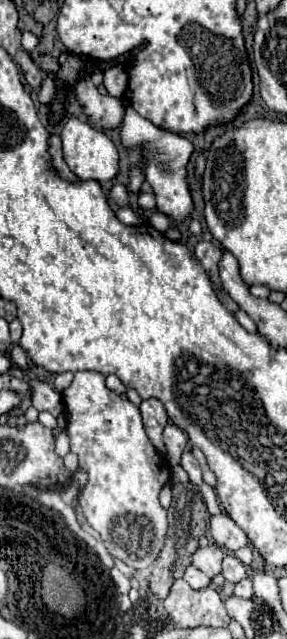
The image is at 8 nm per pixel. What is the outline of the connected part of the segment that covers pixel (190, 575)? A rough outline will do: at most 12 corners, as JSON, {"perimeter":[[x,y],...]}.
{"perimeter":[[193,565],[185,569],[185,579],[193,589],[211,583],[205,573]]}

